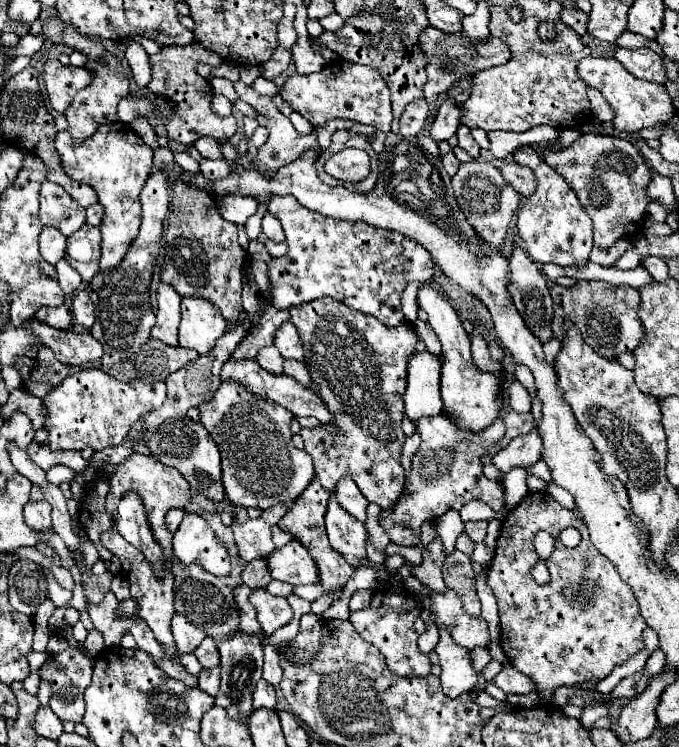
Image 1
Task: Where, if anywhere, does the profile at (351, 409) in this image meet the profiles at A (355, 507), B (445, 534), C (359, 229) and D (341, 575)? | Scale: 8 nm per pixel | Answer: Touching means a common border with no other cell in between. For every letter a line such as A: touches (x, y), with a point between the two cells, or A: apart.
A: touches (355, 484)
B: apart
C: touches (351, 308)
D: touches (322, 486)

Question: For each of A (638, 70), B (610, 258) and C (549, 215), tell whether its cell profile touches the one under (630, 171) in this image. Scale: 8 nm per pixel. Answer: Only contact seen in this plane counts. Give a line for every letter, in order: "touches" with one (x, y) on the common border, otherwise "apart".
A: apart
B: touches (613, 243)
C: touches (576, 195)

